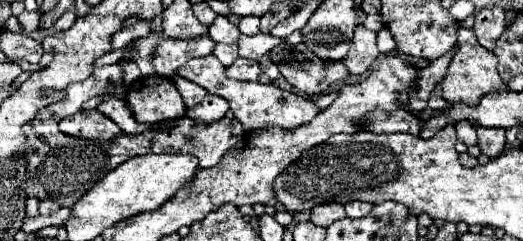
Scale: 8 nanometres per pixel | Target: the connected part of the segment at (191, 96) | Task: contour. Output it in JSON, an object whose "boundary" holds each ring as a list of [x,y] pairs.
{"boundary":[[[177,74],[173,76],[173,82],[175,82],[179,94],[183,96],[183,102],[185,102],[187,108],[193,108],[195,104],[199,104],[199,102],[207,96],[207,92],[205,92],[203,88],[199,88],[197,84],[193,84],[193,82],[189,82],[189,80],[177,76]]]}

